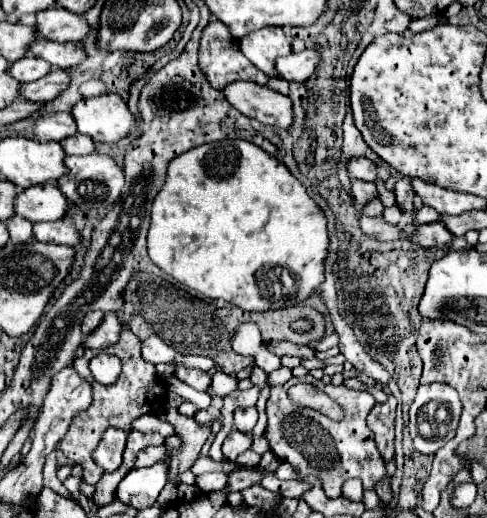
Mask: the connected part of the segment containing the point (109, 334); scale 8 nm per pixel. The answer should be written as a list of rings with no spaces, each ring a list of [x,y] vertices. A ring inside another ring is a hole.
[[[106,312],[102,324],[100,324],[94,332],[90,332],[90,334],[82,340],[80,346],[82,346],[82,348],[98,348],[98,350],[108,348],[108,346],[112,346],[112,344],[118,342],[120,332],[122,332],[122,324],[120,324],[118,316],[116,316],[114,312]]]

